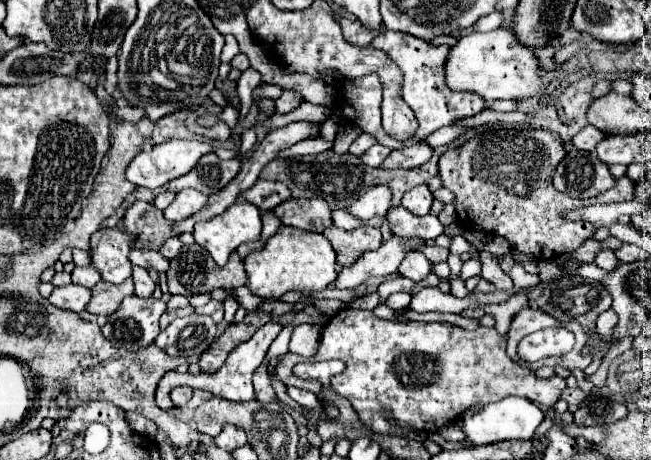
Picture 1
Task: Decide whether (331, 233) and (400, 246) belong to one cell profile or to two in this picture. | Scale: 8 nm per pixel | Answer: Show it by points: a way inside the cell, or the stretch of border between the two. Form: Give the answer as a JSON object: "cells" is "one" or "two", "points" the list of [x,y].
{"cells":"two","points":[[338,268],[355,264],[356,260],[359,260],[360,256],[364,255],[364,252],[377,250],[380,244],[383,244],[384,239]]}

